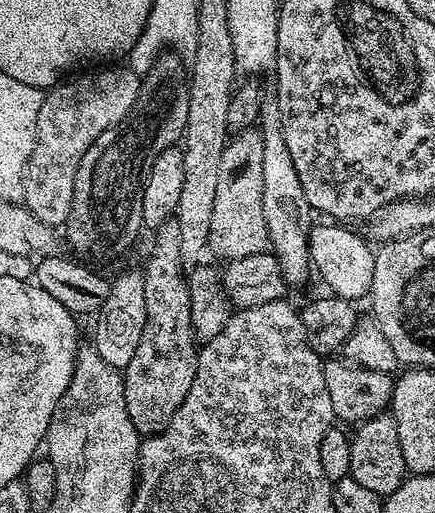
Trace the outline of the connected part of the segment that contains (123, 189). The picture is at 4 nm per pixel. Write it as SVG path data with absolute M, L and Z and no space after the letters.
M172 50L161 54L152 69L143 73L140 93L126 118L103 132L90 150L82 154L78 174L74 177L74 200L62 225L64 236L77 257L104 260L126 251L142 232L142 181L150 156L148 148L173 147L183 137L188 117L186 68L180 65L179 59L181 57Z

